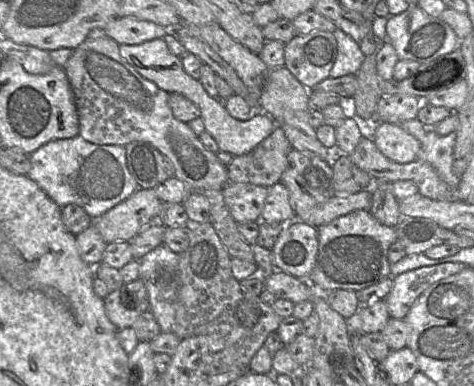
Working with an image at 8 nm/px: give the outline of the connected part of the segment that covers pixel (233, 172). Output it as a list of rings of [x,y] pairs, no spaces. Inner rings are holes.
[[[280,126],[247,154],[233,157],[227,166],[229,183],[250,183],[266,188],[280,182],[287,168],[291,145]]]

